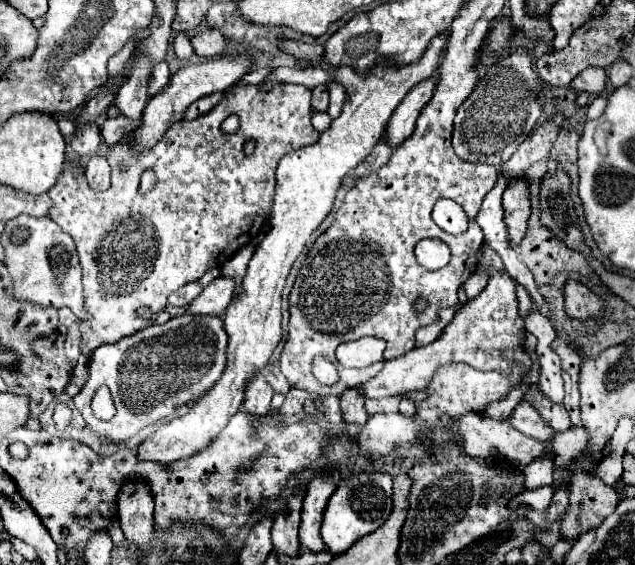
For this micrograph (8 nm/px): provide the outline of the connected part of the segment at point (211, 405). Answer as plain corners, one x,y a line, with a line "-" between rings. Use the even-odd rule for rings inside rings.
449,32
437,34
425,54
415,64
393,64
379,60
369,76
359,76
351,66
333,68
323,60
323,46
321,44
305,44
297,40
279,40
285,54
295,56
297,60
305,60
311,66
319,66
327,70
343,88
345,88
345,104
341,116
335,118
319,138
317,144
305,146
285,154
277,166
277,188
275,200
269,212
271,230
257,246
247,274
241,284
241,294
233,296
227,314
225,314
225,332
229,336
227,346
227,368
223,376
215,382
211,390
195,400
191,410
185,416
175,418
173,422
165,424
157,432
153,432
139,448
141,460
157,460
163,464
171,464
173,460
187,458
189,454
197,454
209,446
209,442
227,426
229,418
239,412
245,396
247,382
265,368
269,362
271,352
277,348
281,340
281,292
285,286
285,278
293,266
293,262
303,252
305,244
309,242
311,234
319,228
319,224
329,214
337,188
343,176
353,170
359,162
367,158
371,148
379,142
385,134
387,122
395,112
395,106
405,98
405,94
425,78
431,78
443,58
443,50
447,46

